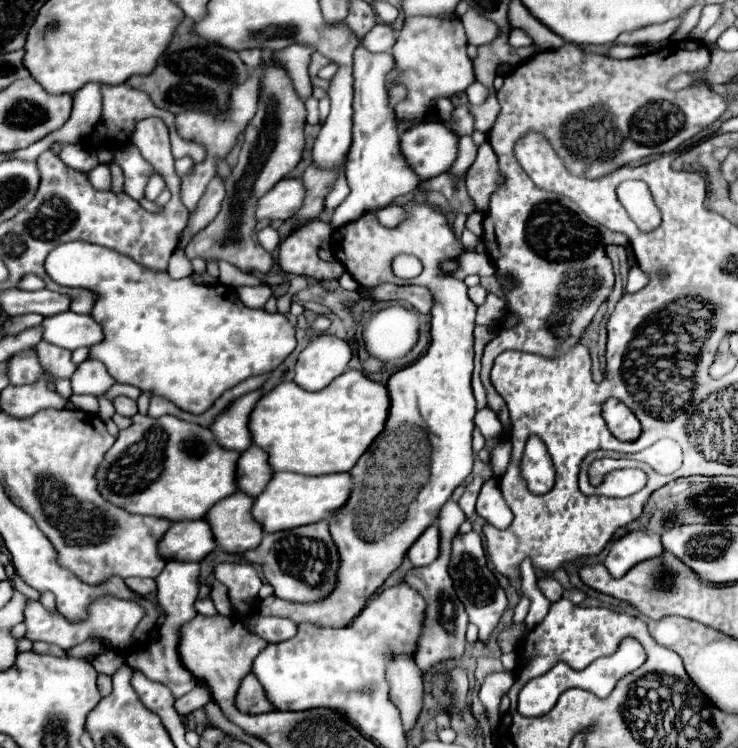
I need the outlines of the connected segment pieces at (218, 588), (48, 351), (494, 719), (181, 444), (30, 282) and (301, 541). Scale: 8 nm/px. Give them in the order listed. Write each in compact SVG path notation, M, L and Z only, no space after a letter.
M218 580L212 584L210 598L212 598L216 610L218 610L222 616L230 616L230 614L232 614L232 612L230 612L230 600L228 600L228 596L226 596L226 586L220 584Z
M40 342L40 366L46 374L56 378L70 378L76 370L76 364L72 362L72 352L66 348L56 348L48 342Z
M513 672L493 673L486 677L480 687L479 698L482 700L482 704L486 706L492 728L496 728L496 724L499 723L501 718L499 706L502 696L508 692L515 680L516 676L514 674L513 681Z
M136 414L132 418L132 424L126 430L120 430L118 440L104 454L104 460L96 468L98 492L102 494L104 500L108 500L118 508L124 508L130 514L156 516L156 518L166 518L170 522L198 520L198 518L204 518L204 514L212 508L212 504L236 492L234 470L236 470L238 456L240 456L238 452L220 448L212 432L204 426L184 422L176 416L150 418L150 416Z
M24 276L18 284L20 290L42 290L44 288L44 282L38 278L38 276Z
M326 520L298 526L284 532L264 534L260 546L254 550L246 550L242 558L246 558L250 564L260 564L264 578L274 588L274 596L288 602L302 602L302 604L318 602L328 598L336 588L340 556L328 532Z

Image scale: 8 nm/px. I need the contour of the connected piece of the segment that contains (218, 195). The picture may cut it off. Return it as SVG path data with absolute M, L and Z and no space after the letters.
M214 178L214 180L208 184L204 196L200 198L198 208L196 208L194 212L190 212L188 222L186 222L186 228L184 228L184 230L180 232L180 236L178 236L176 250L186 248L186 244L188 244L202 228L206 228L206 226L216 218L216 214L220 212L222 200L224 200L224 182L222 182L220 178Z

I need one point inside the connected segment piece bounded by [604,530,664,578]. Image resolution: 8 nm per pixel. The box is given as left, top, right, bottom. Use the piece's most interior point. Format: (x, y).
(637, 546)

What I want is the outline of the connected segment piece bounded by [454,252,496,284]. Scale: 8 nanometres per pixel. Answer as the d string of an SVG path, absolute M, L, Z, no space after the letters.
M466 252L462 258L458 258L458 264L460 264L460 268L458 268L458 272L454 272L456 278L458 278L458 274L460 274L460 278L466 278L468 274L477 274L480 284L481 280L492 276L496 270L496 266L488 254L476 254L476 252Z

